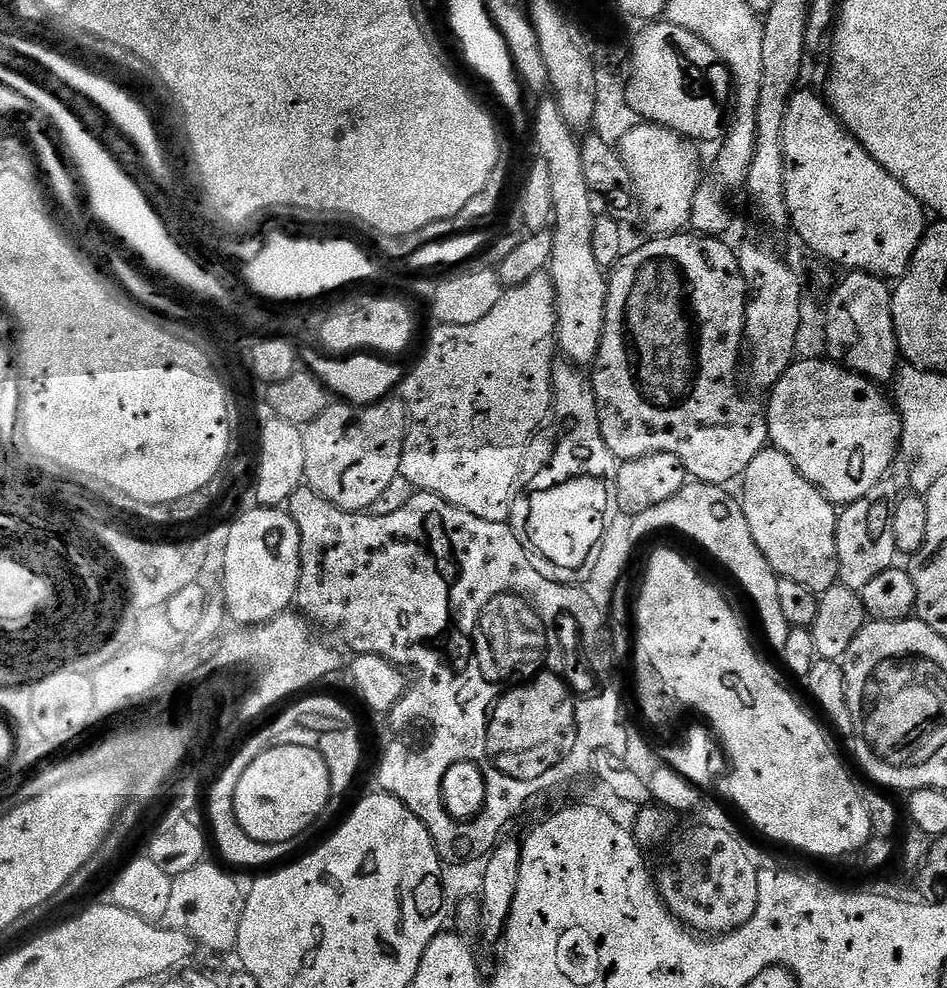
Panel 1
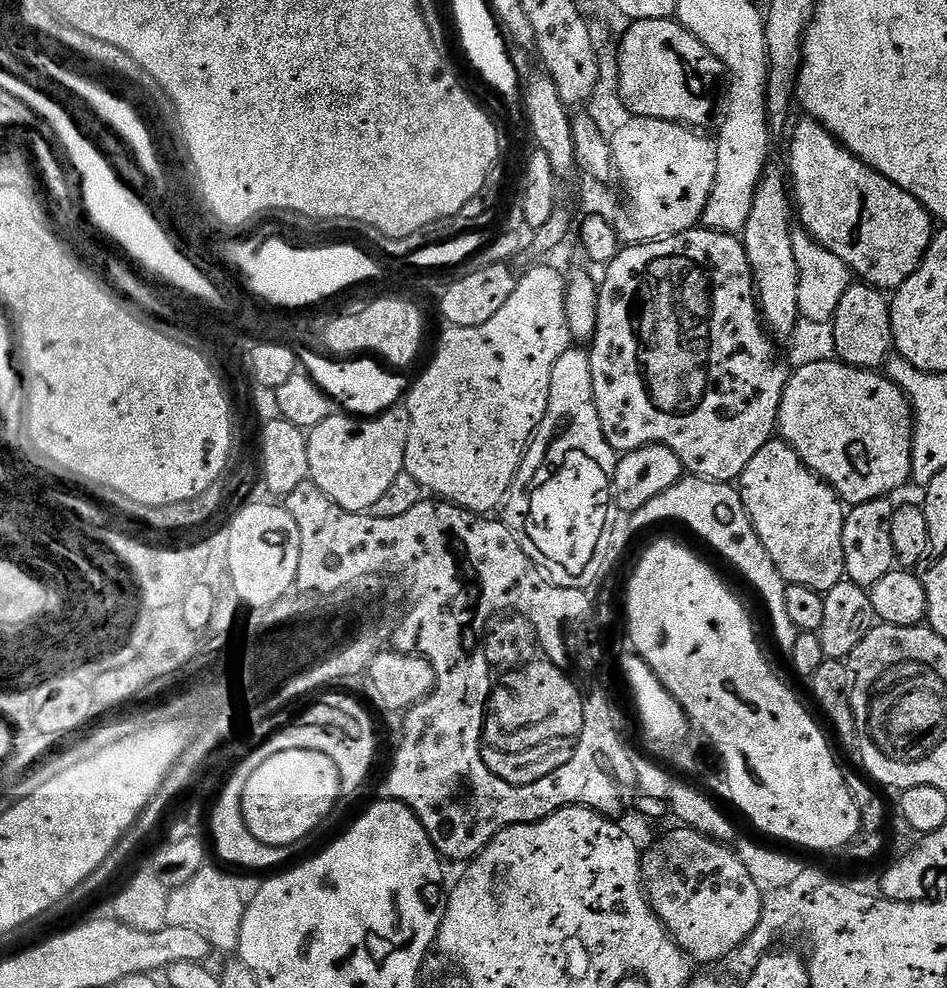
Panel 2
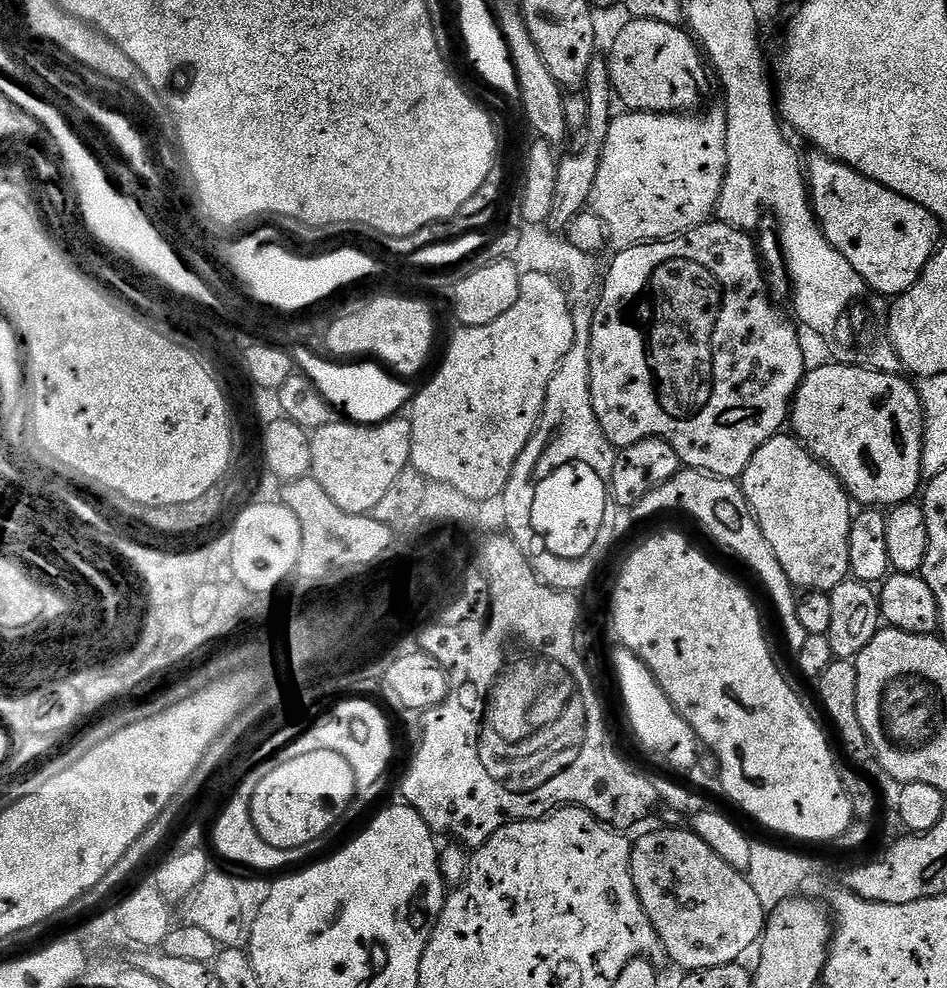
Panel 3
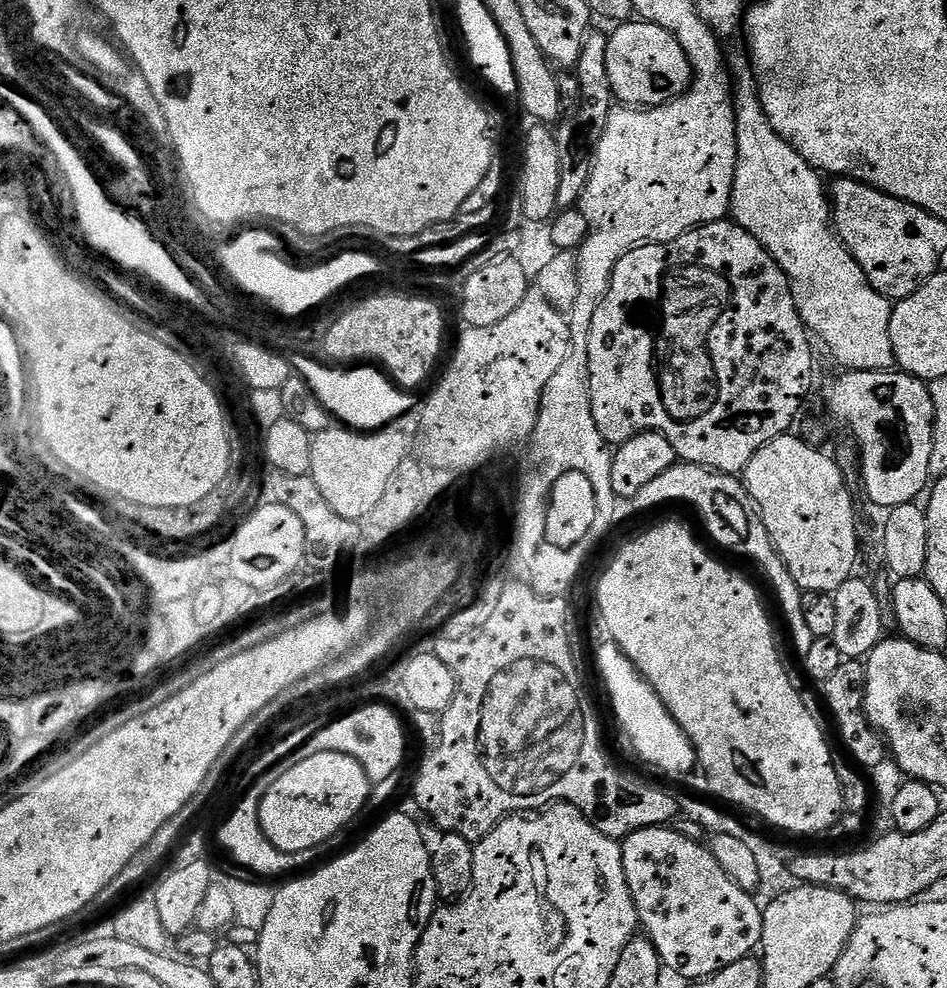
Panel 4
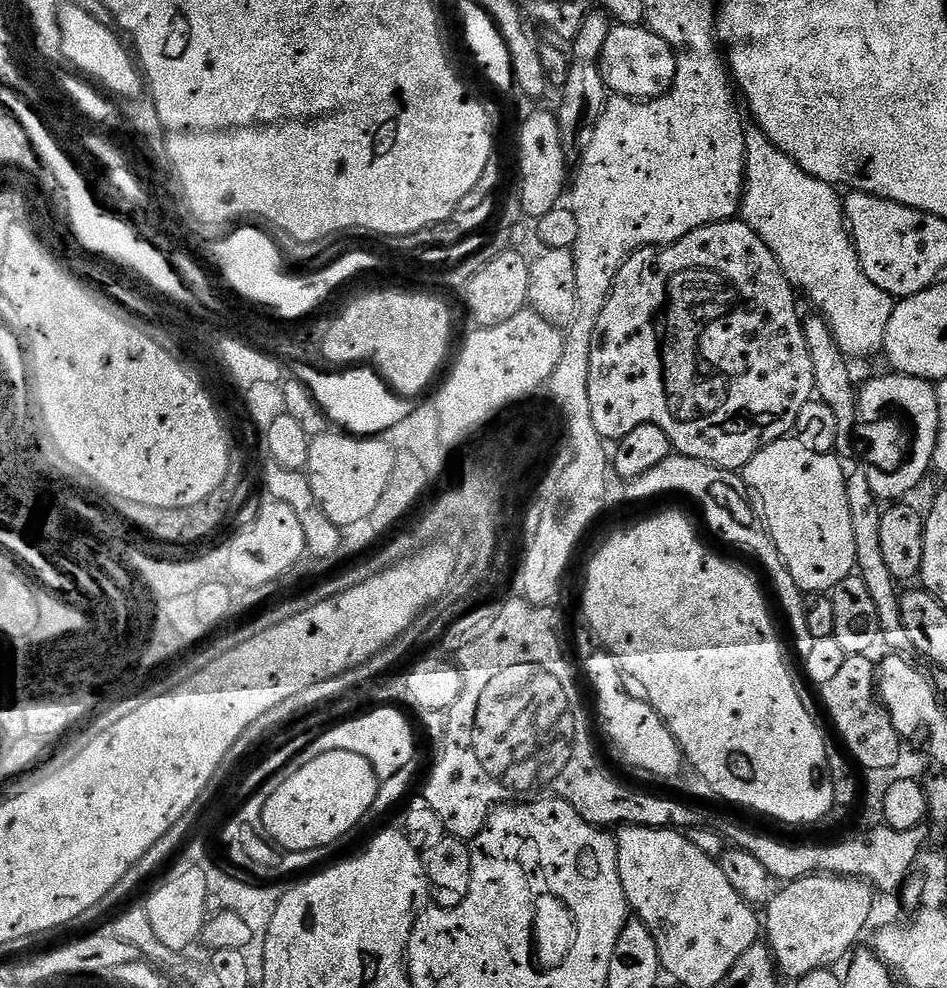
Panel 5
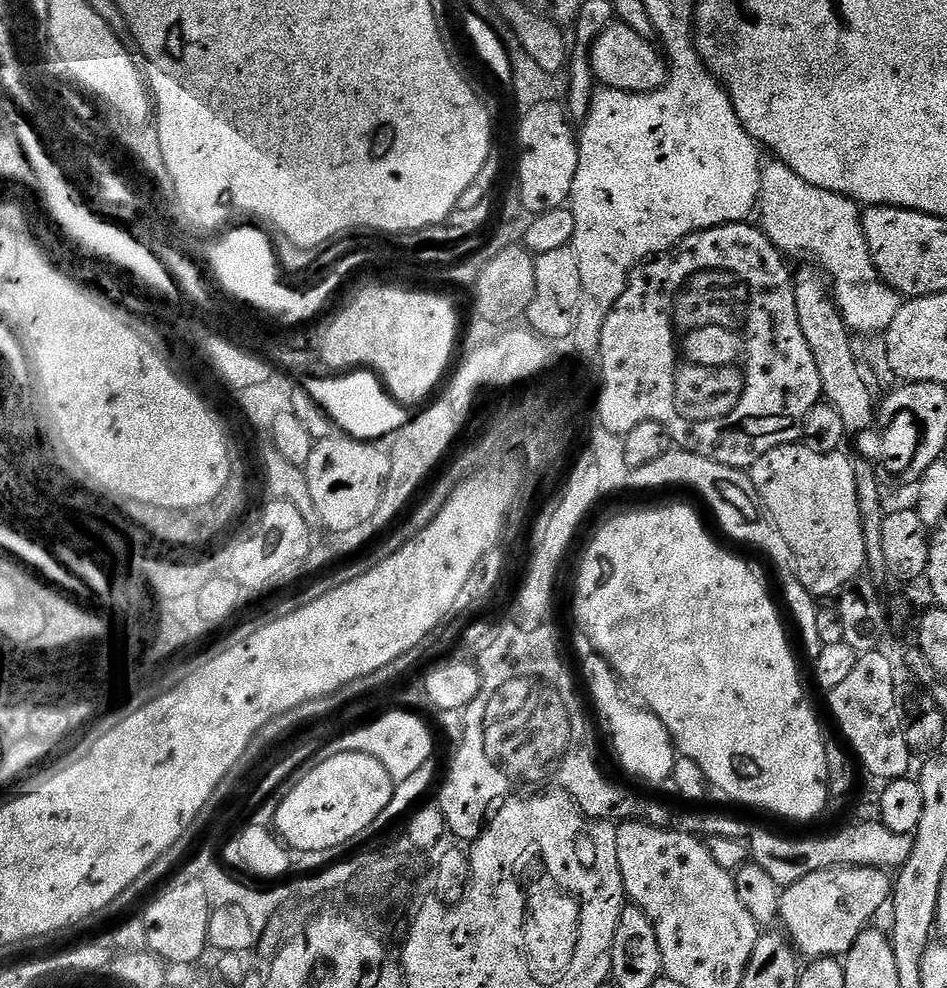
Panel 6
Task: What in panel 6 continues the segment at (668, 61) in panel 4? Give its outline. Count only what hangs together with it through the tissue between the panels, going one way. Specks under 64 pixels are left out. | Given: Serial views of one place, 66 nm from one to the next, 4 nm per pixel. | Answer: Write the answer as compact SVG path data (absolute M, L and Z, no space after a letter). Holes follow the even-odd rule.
M614 22L593 42L590 53L592 61L592 75L605 88L616 88L620 92L653 92L658 90L670 75L669 62L662 55L661 49L649 37L634 34L630 26Z

